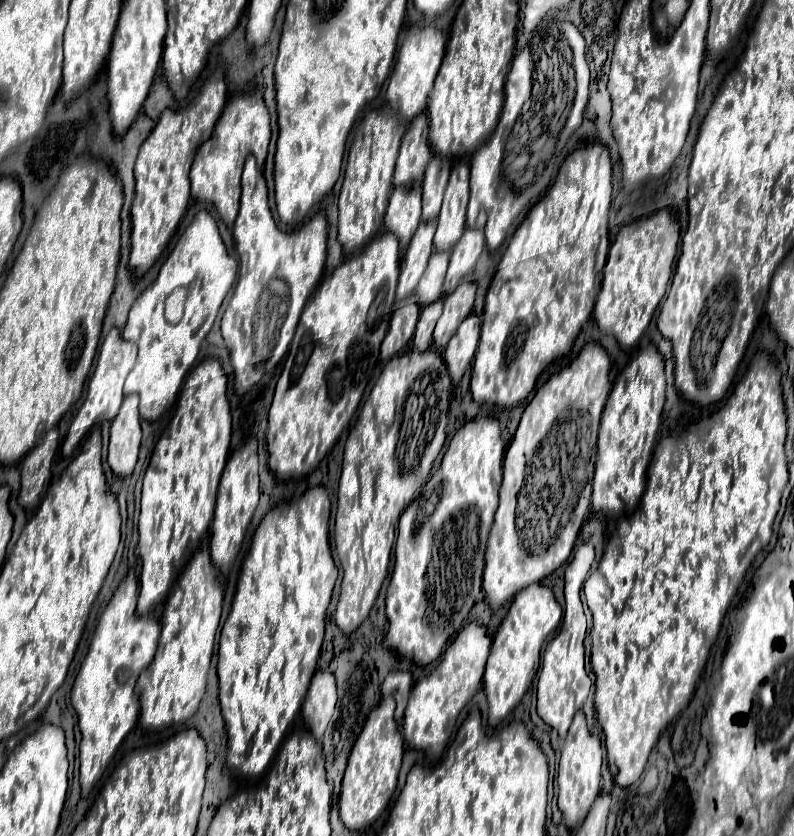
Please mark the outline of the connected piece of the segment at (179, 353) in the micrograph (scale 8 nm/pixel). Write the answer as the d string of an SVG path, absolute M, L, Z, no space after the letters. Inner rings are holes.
M200 211L192 225L178 239L174 251L164 261L158 279L136 299L128 315L126 327L140 329L140 337L138 361L126 379L124 393L140 395L142 419L156 421L176 403L180 387L200 353L200 343L212 329L218 309L228 295L236 273L238 261L228 255L214 217L208 211ZM180 285L192 285L190 297L186 301L186 311L178 323L168 323L164 319L164 299Z

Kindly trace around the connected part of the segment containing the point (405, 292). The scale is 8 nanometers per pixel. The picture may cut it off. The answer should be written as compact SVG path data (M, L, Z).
M428 221L428 223L420 223L418 231L414 233L410 247L400 265L400 281L398 281L396 301L402 301L414 293L414 289L428 265L428 259L432 255L434 231L436 231L436 221Z

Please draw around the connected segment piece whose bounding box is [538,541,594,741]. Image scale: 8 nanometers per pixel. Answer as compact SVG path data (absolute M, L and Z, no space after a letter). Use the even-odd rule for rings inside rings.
M586 541L576 549L574 559L566 567L564 619L562 619L562 625L560 625L556 637L546 645L546 651L542 657L542 667L540 667L540 677L538 677L540 679L538 681L538 715L546 725L550 725L558 731L560 741L564 741L568 727L572 723L572 717L576 715L576 711L582 709L582 705L590 693L590 687L592 687L592 681L584 669L582 641L584 641L584 633L586 633L586 615L584 615L584 607L580 601L580 591L582 591L582 585L586 581L592 561L594 561L594 547L590 541Z

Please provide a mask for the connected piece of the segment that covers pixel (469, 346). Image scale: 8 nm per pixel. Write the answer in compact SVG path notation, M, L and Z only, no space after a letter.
M468 315L456 335L450 339L446 351L444 351L444 363L448 365L448 375L452 377L452 385L458 385L464 371L474 359L474 353L478 349L478 339L480 339L480 317L478 315Z

